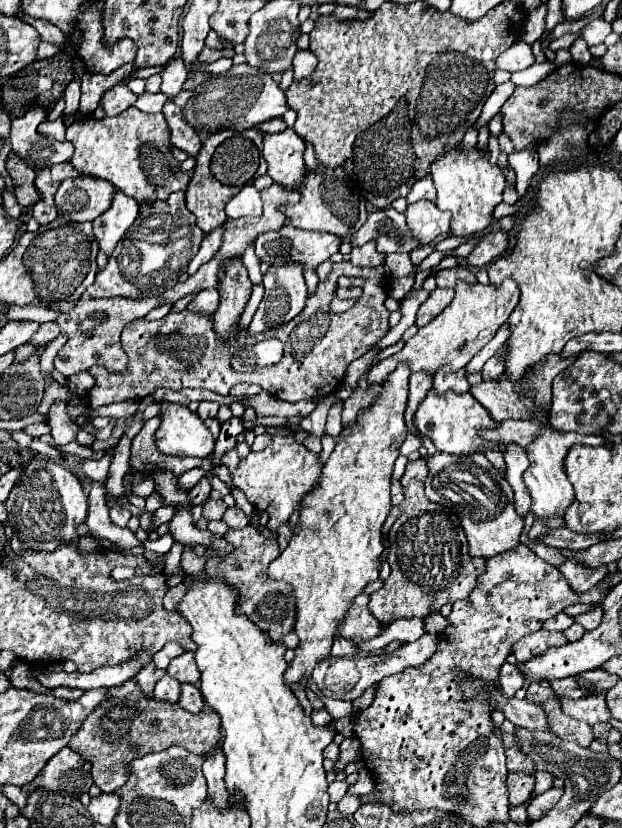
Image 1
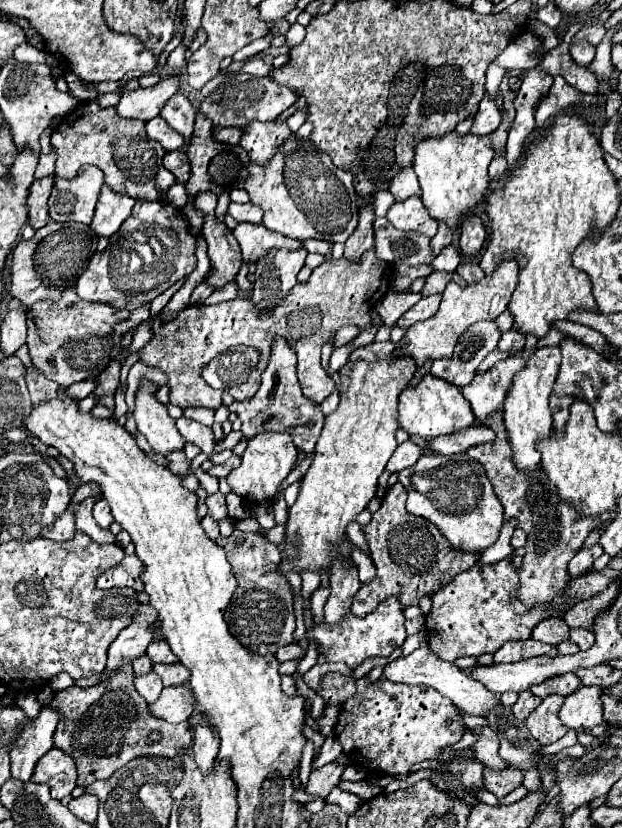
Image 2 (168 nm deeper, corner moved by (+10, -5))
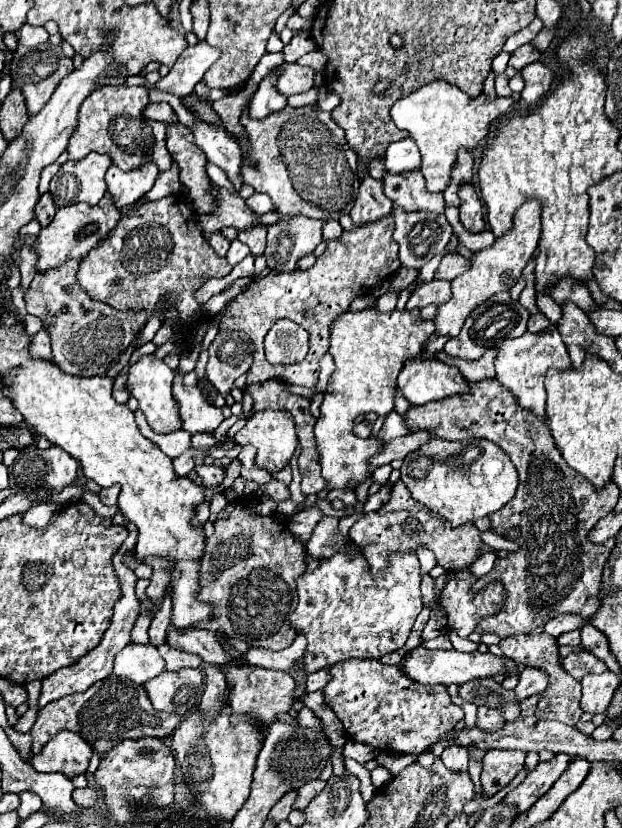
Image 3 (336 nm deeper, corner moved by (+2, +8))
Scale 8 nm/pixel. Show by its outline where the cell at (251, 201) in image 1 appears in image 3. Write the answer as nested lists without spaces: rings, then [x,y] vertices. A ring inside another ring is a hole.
[[[257,192],[247,198],[247,206],[249,206],[253,212],[257,212],[257,214],[267,214],[267,212],[275,210],[271,198],[269,198],[267,194],[257,194]]]

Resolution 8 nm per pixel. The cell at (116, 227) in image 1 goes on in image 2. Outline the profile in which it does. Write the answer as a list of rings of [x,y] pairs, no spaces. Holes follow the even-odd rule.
[[[103,185],[101,195],[99,195],[99,203],[95,209],[95,217],[91,221],[91,229],[97,235],[105,235],[111,237],[121,223],[131,215],[131,209],[137,201],[129,195],[123,193],[115,193],[109,189],[109,185]]]

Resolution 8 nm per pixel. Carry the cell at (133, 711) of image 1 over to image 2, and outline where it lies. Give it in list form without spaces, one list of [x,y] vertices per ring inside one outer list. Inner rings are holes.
[[[123,663],[115,675],[95,687],[69,687],[57,691],[49,707],[59,713],[59,723],[53,733],[53,747],[69,753],[77,763],[77,785],[87,787],[97,779],[107,779],[119,767],[135,757],[159,755],[177,757],[193,743],[189,723],[171,725],[149,715],[149,705],[133,687],[133,667]]]

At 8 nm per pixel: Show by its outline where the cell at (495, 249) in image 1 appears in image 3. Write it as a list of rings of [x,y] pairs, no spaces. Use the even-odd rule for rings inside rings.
[[[463,184],[459,188],[459,198],[461,198],[459,216],[463,226],[469,232],[481,232],[485,228],[485,216],[483,216],[483,206],[475,188],[471,184]]]

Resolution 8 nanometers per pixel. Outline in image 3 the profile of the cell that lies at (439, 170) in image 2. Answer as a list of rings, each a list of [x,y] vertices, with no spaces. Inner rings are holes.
[[[435,80],[393,104],[391,108],[393,122],[397,124],[397,128],[407,130],[421,150],[423,156],[421,172],[427,180],[429,192],[445,192],[445,188],[451,182],[451,170],[457,162],[457,152],[465,148],[467,152],[473,154],[485,142],[491,124],[497,122],[501,116],[505,116],[511,104],[519,98],[520,93],[514,92],[509,98],[497,96],[493,102],[485,102],[483,94],[477,98],[469,98],[457,86],[451,86],[449,82],[443,80]]]

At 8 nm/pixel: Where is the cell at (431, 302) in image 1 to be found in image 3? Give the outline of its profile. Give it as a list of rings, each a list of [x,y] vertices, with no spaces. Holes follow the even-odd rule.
[[[431,280],[429,284],[423,284],[421,288],[417,288],[411,298],[407,300],[407,310],[415,310],[415,308],[423,308],[429,304],[445,304],[451,298],[451,284],[447,280]]]

